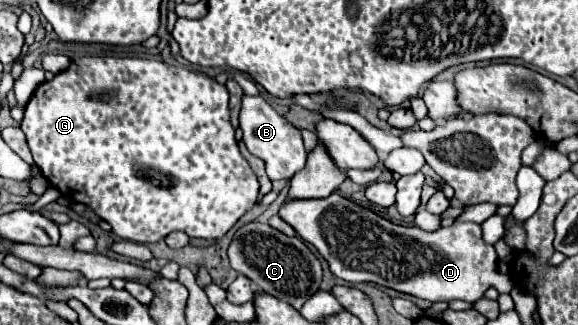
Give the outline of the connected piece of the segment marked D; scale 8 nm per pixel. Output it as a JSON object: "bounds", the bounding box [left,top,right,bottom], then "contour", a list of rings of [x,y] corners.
{"bounds":[280,192,514,304],"contour":[[[336,192],[320,200],[284,202],[280,218],[288,222],[302,240],[316,246],[328,260],[334,276],[350,284],[372,282],[430,302],[464,300],[470,304],[480,300],[488,288],[510,292],[514,286],[510,276],[498,272],[494,246],[484,242],[482,228],[472,222],[454,222],[436,232],[424,232],[416,226],[392,224]]]}

